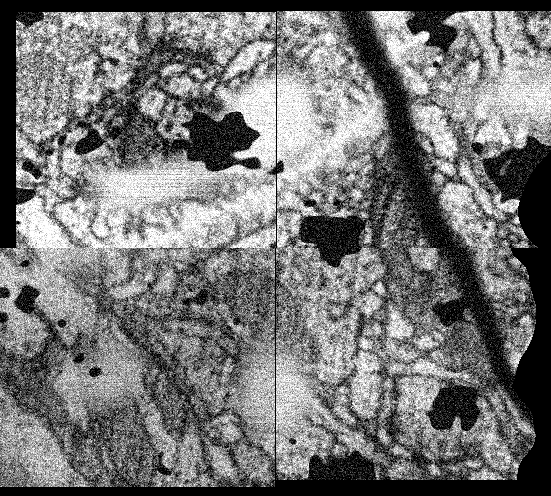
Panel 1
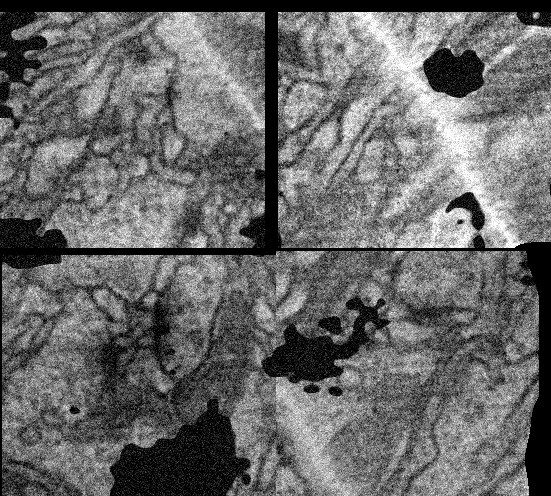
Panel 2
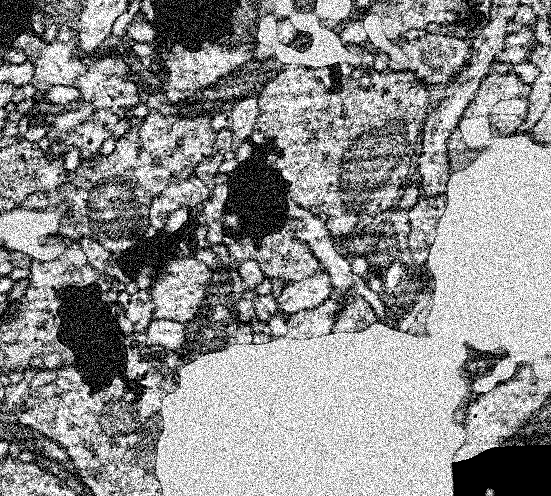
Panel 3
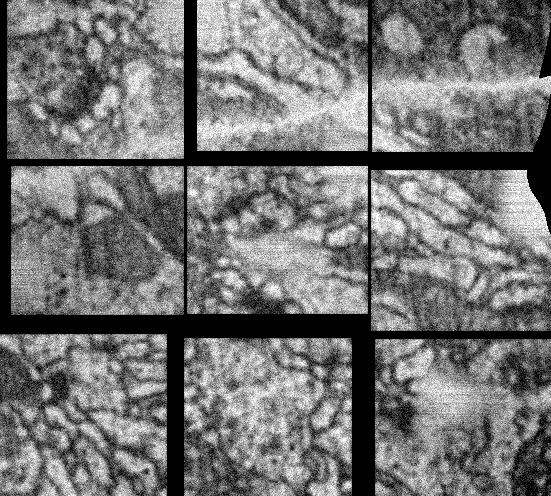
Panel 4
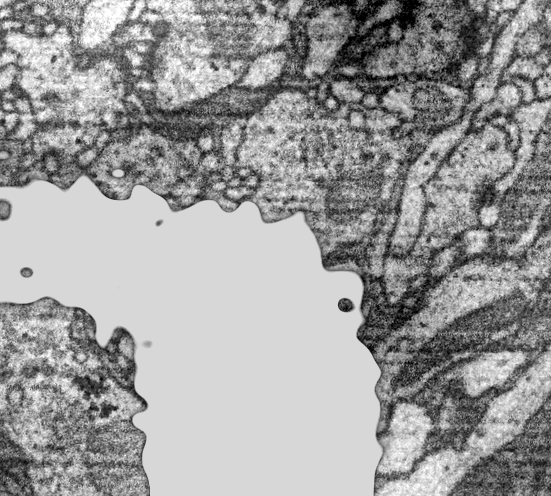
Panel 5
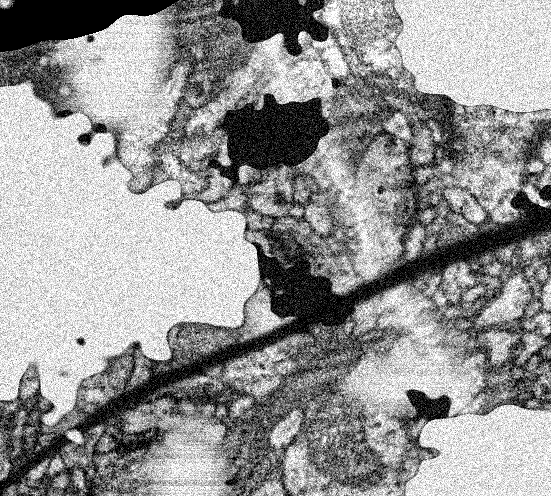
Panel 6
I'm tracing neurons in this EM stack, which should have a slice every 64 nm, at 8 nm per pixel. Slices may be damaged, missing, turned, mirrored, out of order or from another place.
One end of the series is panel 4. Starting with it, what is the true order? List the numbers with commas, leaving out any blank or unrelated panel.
4, 2, 6, 1, 3, 5

